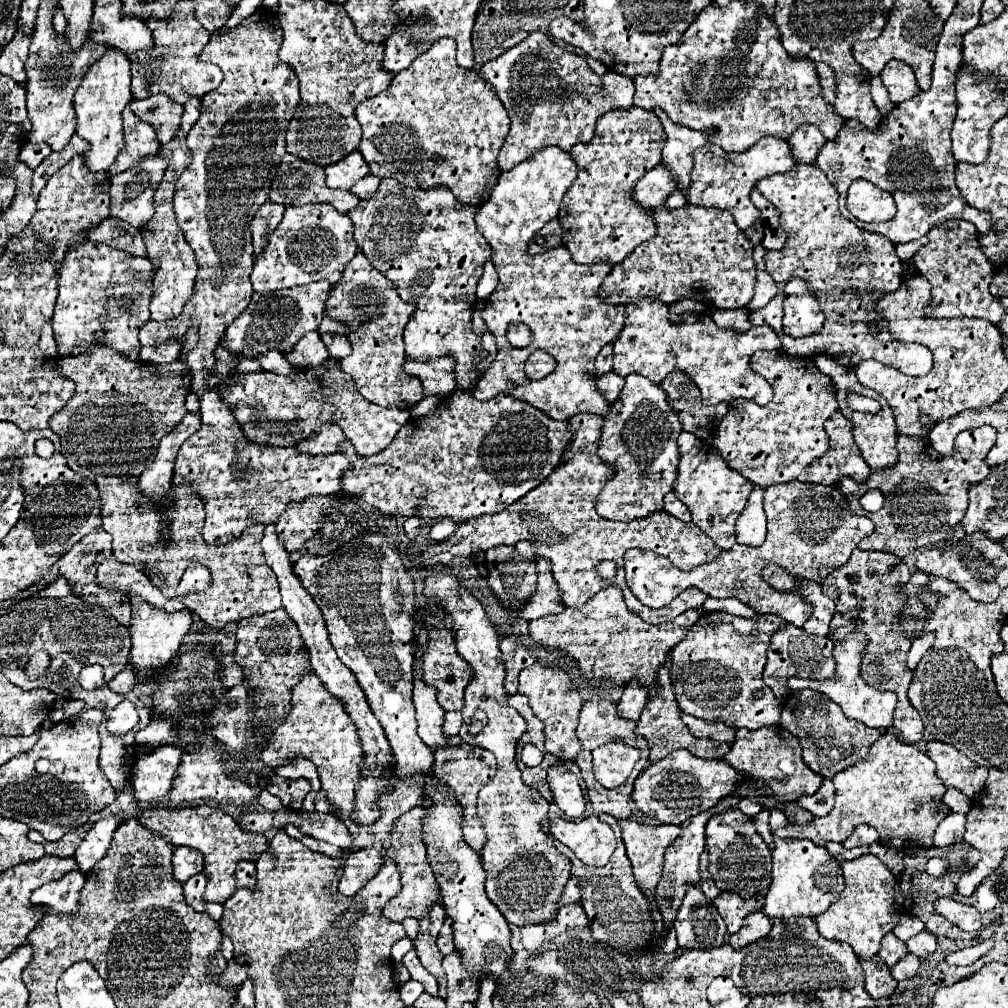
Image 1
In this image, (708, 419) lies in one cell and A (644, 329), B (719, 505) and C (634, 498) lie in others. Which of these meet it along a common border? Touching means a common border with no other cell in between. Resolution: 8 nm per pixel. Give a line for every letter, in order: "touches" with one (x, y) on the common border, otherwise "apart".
A: touches (695, 386)
B: touches (695, 435)
C: touches (671, 407)

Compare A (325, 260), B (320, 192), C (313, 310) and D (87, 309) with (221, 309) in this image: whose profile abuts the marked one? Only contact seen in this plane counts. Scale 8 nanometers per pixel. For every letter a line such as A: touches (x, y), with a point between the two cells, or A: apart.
A: touches (250, 278)
B: touches (274, 176)
C: touches (235, 319)
D: touches (138, 332)

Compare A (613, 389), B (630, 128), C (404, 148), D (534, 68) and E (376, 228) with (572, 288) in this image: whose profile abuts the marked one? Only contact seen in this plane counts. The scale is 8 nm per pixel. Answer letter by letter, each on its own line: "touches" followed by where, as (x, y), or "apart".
A: touches (600, 392)
B: touches (571, 183)
C: touches (492, 190)
D: touches (534, 153)
E: touches (483, 234)

